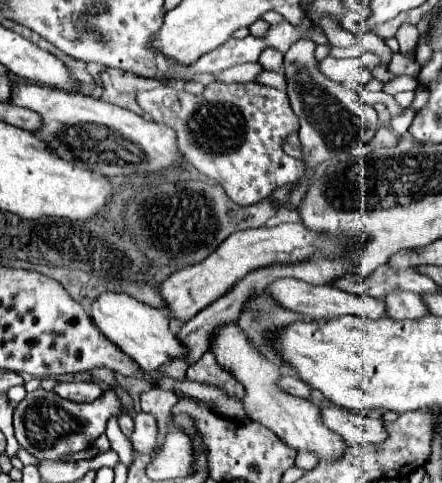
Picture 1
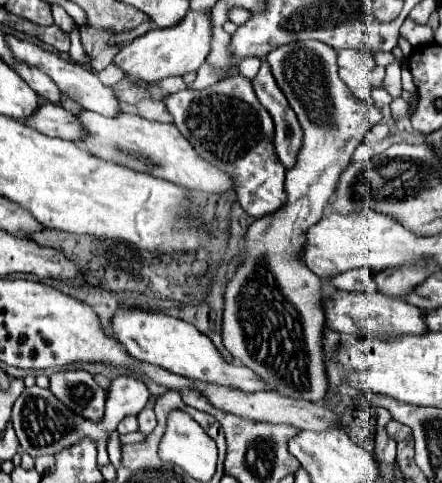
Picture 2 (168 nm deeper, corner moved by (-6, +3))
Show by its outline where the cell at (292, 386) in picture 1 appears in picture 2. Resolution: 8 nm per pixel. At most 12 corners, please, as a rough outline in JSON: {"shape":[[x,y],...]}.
{"shape":[[118,311],[130,357],[246,393],[264,383],[164,313]]}

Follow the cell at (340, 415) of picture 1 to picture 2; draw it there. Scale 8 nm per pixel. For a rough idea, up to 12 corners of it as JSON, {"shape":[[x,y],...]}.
{"shape":[[398,421],[388,423],[388,435],[394,441],[412,439],[412,429]]}

